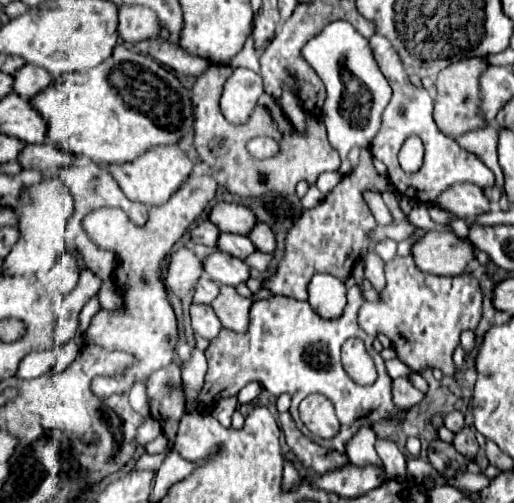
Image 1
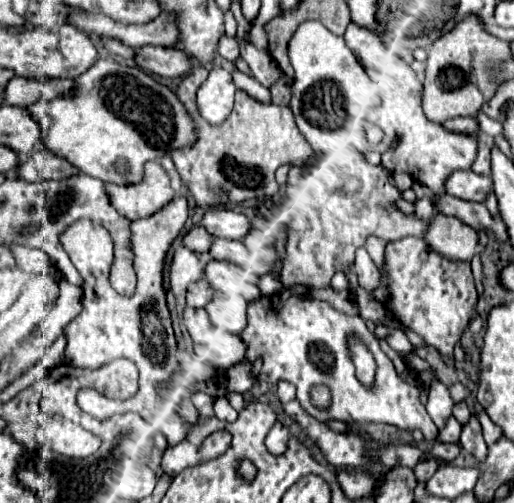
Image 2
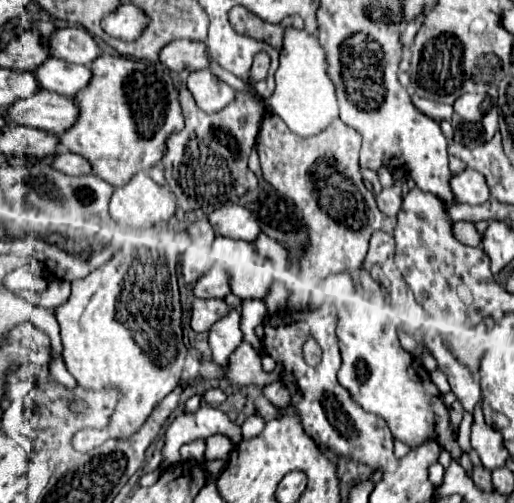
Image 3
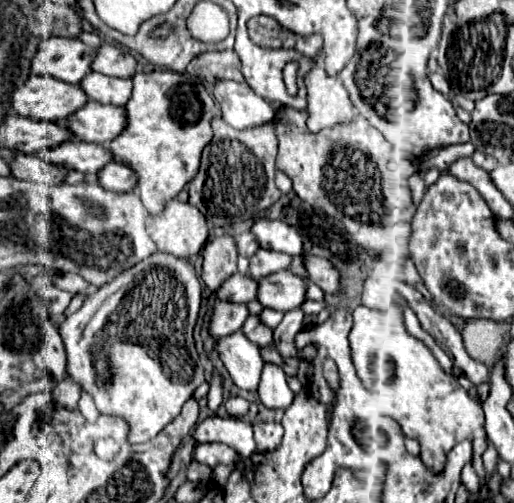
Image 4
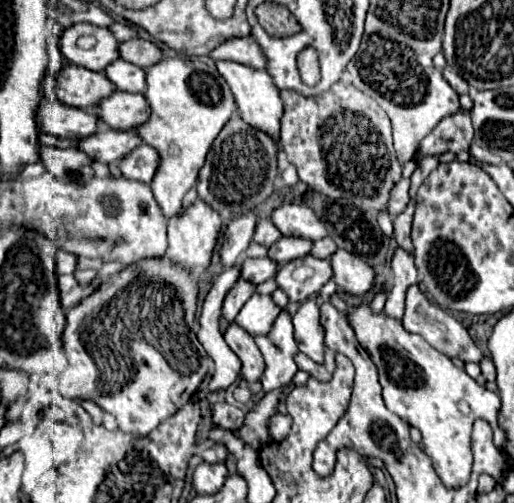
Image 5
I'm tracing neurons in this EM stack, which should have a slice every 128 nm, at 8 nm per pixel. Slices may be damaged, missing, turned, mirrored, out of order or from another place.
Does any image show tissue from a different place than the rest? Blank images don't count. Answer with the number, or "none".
none

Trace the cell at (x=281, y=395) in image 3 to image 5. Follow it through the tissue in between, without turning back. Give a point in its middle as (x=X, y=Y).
(x=279, y=350)

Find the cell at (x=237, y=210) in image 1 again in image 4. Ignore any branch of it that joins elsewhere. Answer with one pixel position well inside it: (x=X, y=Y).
(x=272, y=235)

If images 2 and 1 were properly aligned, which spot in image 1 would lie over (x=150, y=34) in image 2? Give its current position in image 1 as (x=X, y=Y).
(x=180, y=29)

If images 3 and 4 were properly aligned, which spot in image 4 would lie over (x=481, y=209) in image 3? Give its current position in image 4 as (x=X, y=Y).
(x=507, y=206)

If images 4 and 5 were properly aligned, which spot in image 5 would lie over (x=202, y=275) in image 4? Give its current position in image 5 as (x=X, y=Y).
(x=208, y=260)

